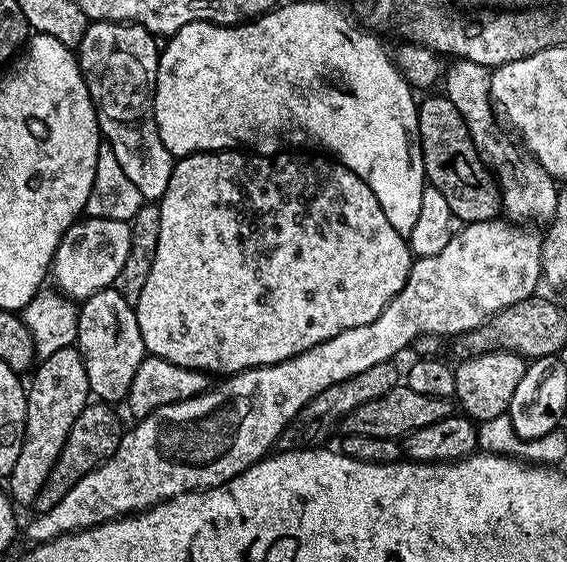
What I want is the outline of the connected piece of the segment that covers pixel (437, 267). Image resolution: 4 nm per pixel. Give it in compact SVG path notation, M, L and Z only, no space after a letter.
M502 218L460 226L452 234L449 245L445 245L445 249L441 249L441 253L433 253L433 257L416 258L414 260L413 270L409 273L401 293L397 293L397 297L393 297L393 301L389 301L389 305L385 307L381 317L377 317L369 325L361 325L357 329L345 329L341 333L337 333L337 337L333 337L324 343L318 343L313 349L309 349L300 355L294 355L293 358L280 363L274 363L268 367L251 367L247 371L238 371L235 375L228 375L222 381L216 382L219 383L216 387L215 384L208 386L207 390L201 394L189 397L189 401L177 401L173 405L161 405L161 409L153 409L153 413L149 413L144 419L138 420L134 424L136 427L128 426L124 430L123 440L119 442L113 454L104 463L100 463L89 473L85 473L85 477L81 477L81 481L77 481L77 485L73 485L73 489L69 489L69 493L65 493L65 497L61 497L61 501L57 501L57 505L53 505L53 509L38 512L34 516L36 519L27 527L27 535L32 539L30 542L35 545L47 543L50 539L69 535L72 531L84 531L87 527L96 527L98 523L108 523L111 519L121 519L124 515L134 515L140 511L148 510L156 507L158 503L164 503L167 499L184 495L187 491L205 491L209 487L230 483L233 477L237 477L242 471L249 469L254 463L258 463L260 459L264 458L278 444L279 434L295 420L297 413L301 413L303 406L309 401L313 401L313 397L317 397L317 393L329 389L329 385L337 385L337 381L345 381L357 373L365 373L365 369L373 369L373 365L392 362L396 358L394 355L401 354L403 350L406 352L413 339L419 334L439 334L444 337L459 336L464 331L475 330L482 326L487 320L494 318L498 311L505 310L507 306L511 306L515 302L525 301L531 295L536 294L540 290L543 277L543 270L541 269L543 240L538 234L535 236L533 232L526 231L523 227L526 226L516 225L514 222L504 221Z

